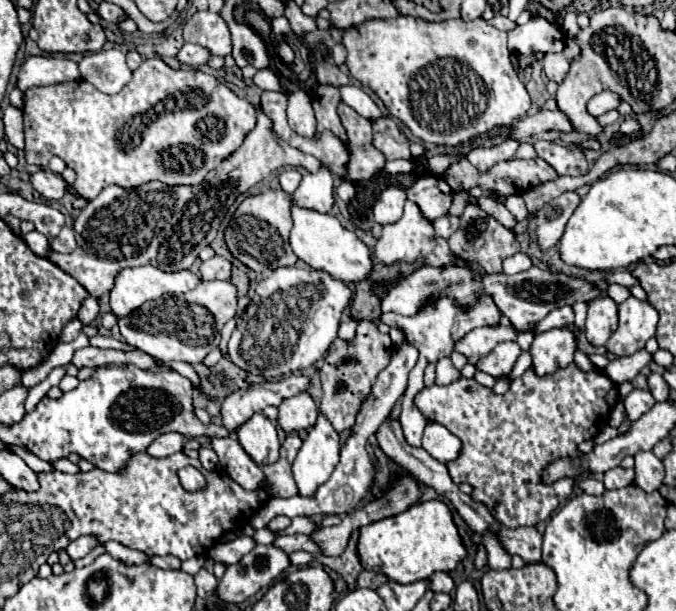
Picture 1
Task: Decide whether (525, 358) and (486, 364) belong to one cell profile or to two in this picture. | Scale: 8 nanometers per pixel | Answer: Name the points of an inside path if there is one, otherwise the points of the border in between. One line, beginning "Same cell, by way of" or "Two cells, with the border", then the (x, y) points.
Two cells, with the border (508, 377), (508, 375), (513, 371), (513, 366), (515, 366), (515, 364), (517, 363), (517, 360), (519, 359), (519, 356), (521, 356), (522, 352)

